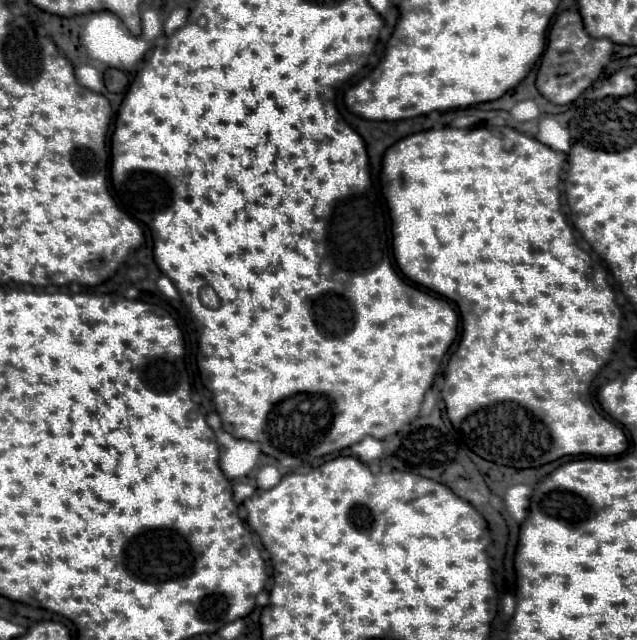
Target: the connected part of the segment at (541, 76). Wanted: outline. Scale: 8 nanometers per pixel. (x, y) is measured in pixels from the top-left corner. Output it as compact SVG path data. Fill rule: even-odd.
M567 10L557 16L549 32L549 44L541 58L537 72L537 90L553 104L575 102L603 72L613 54L613 42L607 38L593 38L585 32L583 18L579 12Z

